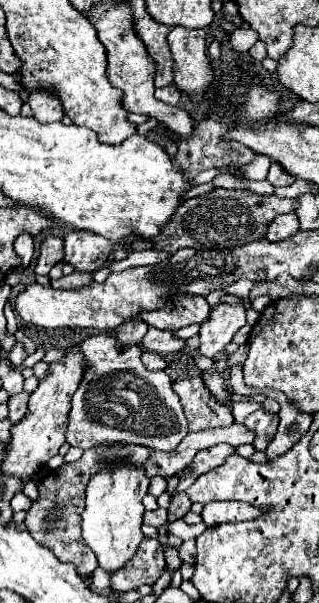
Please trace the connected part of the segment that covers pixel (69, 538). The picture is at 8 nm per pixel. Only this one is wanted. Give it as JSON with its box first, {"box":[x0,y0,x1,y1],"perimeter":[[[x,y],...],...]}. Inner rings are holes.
{"box":[25,443,151,579],"perimeter":[[[127,443],[99,445],[87,449],[77,463],[63,463],[59,469],[47,473],[39,481],[39,499],[33,501],[25,517],[25,525],[33,535],[33,539],[43,547],[51,549],[55,557],[59,557],[59,561],[73,563],[81,579],[89,579],[89,575],[97,569],[97,557],[95,553],[91,553],[91,549],[83,545],[83,537],[81,537],[81,513],[85,509],[85,487],[89,479],[105,467],[105,463],[145,465],[149,455],[151,449],[145,445],[127,445]]]}

